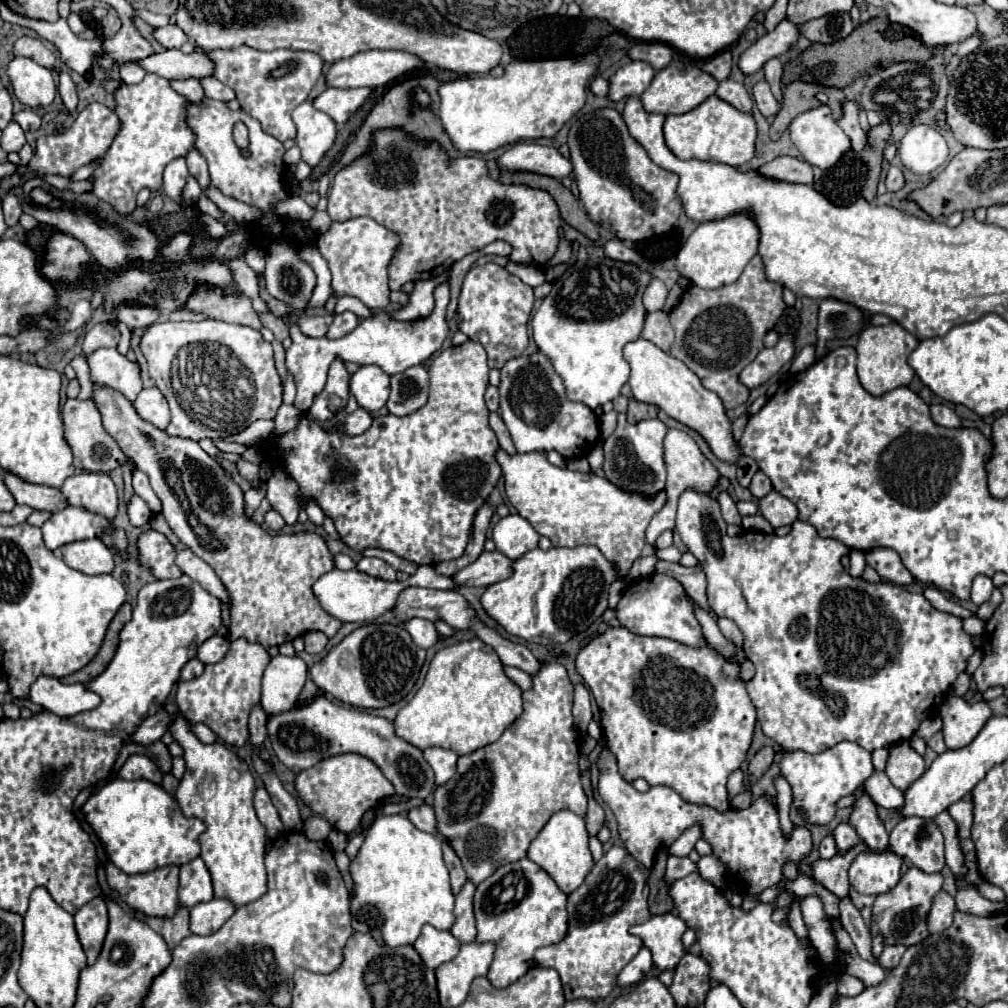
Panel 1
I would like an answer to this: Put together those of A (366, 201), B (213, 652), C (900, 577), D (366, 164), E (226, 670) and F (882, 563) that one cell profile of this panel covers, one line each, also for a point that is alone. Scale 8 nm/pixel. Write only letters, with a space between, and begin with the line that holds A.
A D
B
C F
E

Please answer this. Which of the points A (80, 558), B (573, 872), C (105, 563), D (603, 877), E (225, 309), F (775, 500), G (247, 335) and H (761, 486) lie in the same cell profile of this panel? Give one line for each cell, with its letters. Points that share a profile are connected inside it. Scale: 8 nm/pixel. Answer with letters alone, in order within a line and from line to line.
A C
B
D
E
F
G
H

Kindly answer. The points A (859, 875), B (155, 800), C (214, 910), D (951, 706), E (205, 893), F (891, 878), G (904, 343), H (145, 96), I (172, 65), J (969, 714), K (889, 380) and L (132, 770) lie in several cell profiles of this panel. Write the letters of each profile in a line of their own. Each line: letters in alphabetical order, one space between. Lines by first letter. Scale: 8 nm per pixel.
A F
B
C
D J
E
G K
H
I
L

